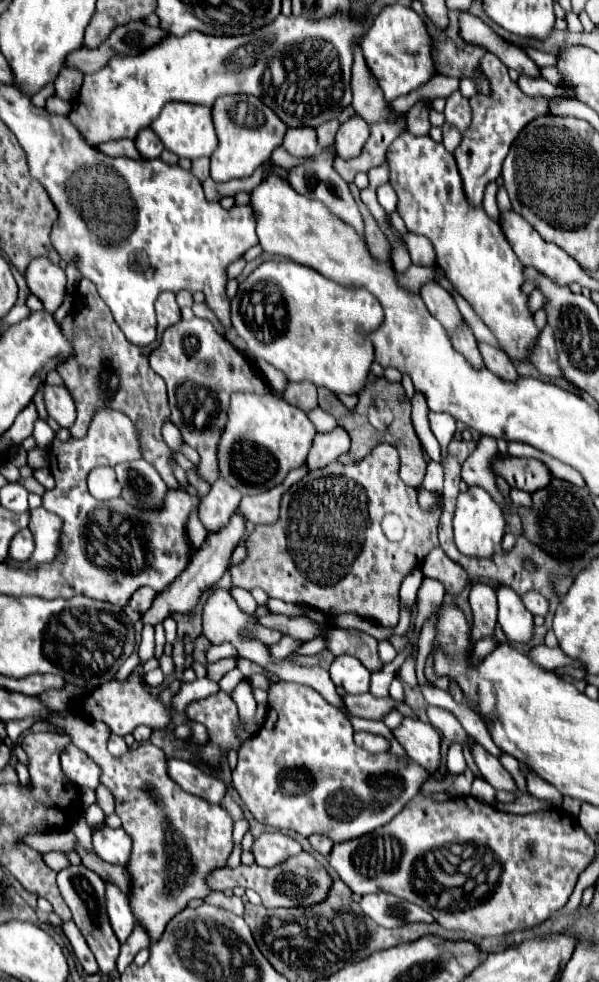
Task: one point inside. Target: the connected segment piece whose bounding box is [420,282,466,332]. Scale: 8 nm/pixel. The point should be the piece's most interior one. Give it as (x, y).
(438, 301)

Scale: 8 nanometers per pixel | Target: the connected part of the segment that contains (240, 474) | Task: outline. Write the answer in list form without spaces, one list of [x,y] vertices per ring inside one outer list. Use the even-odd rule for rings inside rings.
[[[232,394],[228,420],[218,446],[220,476],[242,494],[260,494],[278,486],[286,474],[306,462],[316,428],[306,412],[272,394]]]

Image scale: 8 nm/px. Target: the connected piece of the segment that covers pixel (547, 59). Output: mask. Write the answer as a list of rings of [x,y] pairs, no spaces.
[[[530,47],[524,48],[524,50],[530,58],[534,58],[534,62],[536,62],[539,67],[555,66],[557,64],[558,56],[555,54],[538,51]]]

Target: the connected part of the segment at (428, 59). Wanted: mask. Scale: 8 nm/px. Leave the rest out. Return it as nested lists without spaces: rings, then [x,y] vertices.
[[[400,4],[386,6],[374,18],[374,24],[360,40],[360,50],[368,70],[374,74],[374,78],[378,80],[378,86],[382,88],[384,100],[388,102],[426,84],[434,74],[432,38],[426,30],[426,24],[422,16],[418,16],[412,8],[406,8]]]

